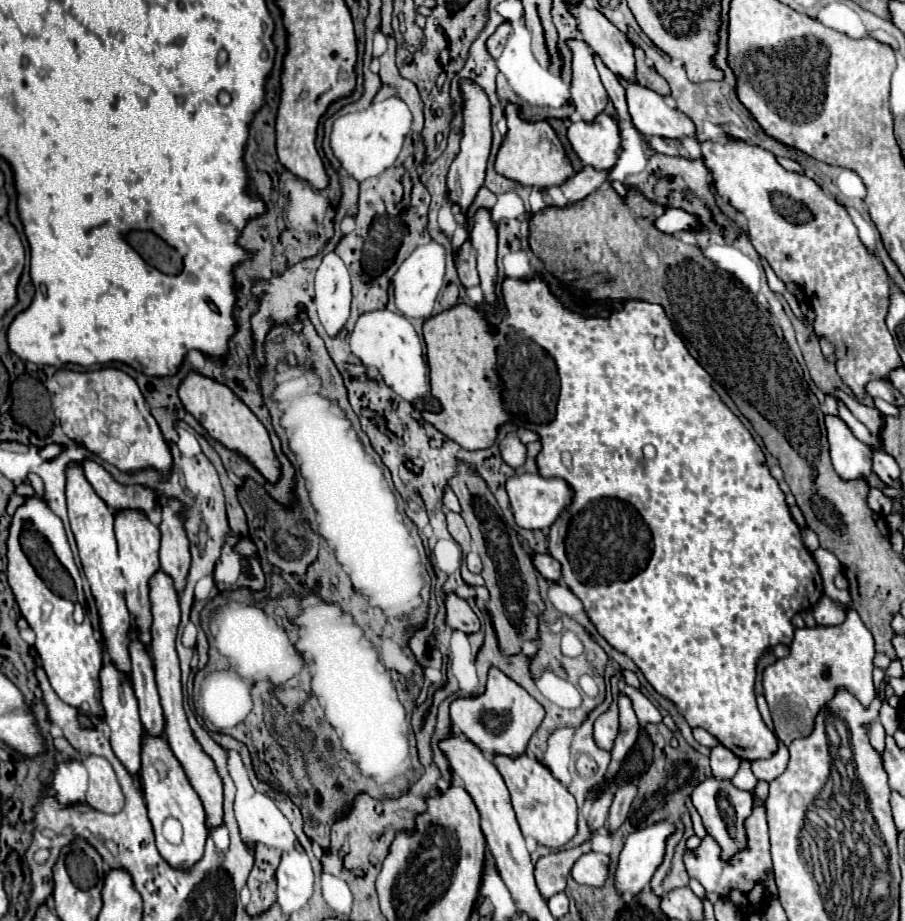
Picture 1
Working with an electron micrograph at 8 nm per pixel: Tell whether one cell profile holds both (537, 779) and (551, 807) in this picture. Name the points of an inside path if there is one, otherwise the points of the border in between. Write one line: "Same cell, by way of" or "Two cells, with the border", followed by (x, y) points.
Same cell, by way of (548, 793)

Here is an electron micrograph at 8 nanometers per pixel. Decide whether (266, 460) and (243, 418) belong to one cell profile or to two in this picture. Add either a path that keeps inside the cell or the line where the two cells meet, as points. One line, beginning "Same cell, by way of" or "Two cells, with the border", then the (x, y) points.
Same cell, by way of (252, 442)

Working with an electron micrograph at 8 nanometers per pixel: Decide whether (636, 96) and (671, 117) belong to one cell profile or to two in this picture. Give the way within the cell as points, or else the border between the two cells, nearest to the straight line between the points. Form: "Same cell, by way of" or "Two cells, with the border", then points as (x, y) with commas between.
Same cell, by way of (654, 105)

